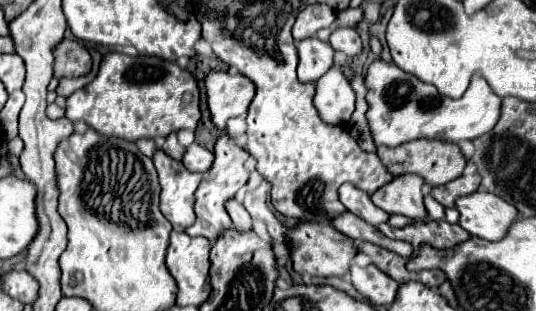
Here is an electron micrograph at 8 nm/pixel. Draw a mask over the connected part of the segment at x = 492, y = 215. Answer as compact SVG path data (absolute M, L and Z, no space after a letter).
M474 192L456 202L460 210L460 226L472 236L484 240L502 240L512 222L518 218L518 210L490 192Z

